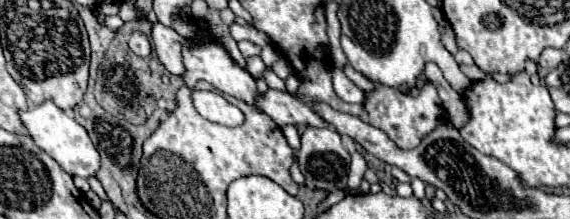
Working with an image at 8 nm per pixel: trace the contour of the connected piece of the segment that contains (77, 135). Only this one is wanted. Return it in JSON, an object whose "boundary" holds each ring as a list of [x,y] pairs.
{"boundary":[[[45,101],[41,105],[35,105],[27,111],[21,113],[21,121],[27,129],[27,133],[33,137],[33,141],[47,153],[51,155],[57,165],[69,173],[69,175],[79,175],[79,177],[95,177],[99,171],[99,151],[95,149],[93,141],[89,139],[85,127],[81,127],[73,117],[69,117],[65,111],[61,111],[53,101]]]}

